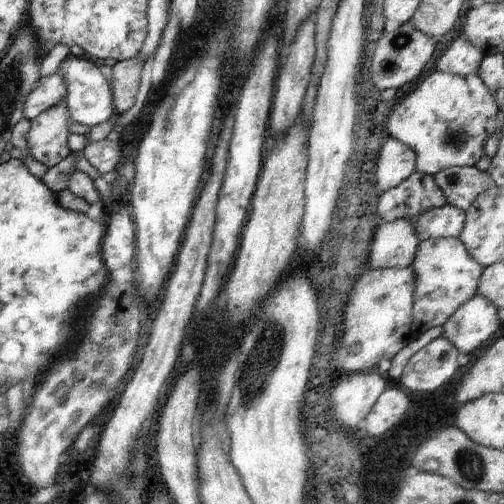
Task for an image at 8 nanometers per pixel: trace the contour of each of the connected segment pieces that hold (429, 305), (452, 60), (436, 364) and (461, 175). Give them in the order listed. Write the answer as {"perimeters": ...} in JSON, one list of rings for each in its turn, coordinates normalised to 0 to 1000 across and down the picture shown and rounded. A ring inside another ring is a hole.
{"perimeters":[[[[909,470],[845,474],[833,478],[819,516],[823,573],[819,591],[819,629],[812,651],[812,671],[861,649],[875,649],[911,607],[946,581],[958,528],[925,496]]],[[[921,71],[901,77],[893,95],[877,103],[865,123],[865,141],[899,149],[946,147],[948,133],[964,107]]],[[[873,667],[810,714],[792,750],[794,762],[817,778],[857,778],[887,762],[917,720],[913,696]]],[[[944,327],[935,331],[889,331],[861,349],[869,373],[881,381],[889,407],[903,409],[923,419],[933,405],[944,397],[944,391],[962,377],[974,375],[982,365],[964,339],[954,339]]]]}

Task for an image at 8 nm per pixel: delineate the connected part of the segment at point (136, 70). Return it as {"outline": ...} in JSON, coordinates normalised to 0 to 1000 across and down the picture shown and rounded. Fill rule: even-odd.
{"outline":[[[274,111],[220,131],[222,155],[216,159],[216,169],[230,230],[254,222],[270,206],[270,187],[274,187],[278,171],[278,143],[282,143],[284,131],[286,123]]]}

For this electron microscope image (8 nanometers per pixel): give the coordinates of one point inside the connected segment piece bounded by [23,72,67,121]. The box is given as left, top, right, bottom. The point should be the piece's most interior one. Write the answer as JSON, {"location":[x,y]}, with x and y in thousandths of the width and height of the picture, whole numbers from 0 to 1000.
{"location":[99,179]}

